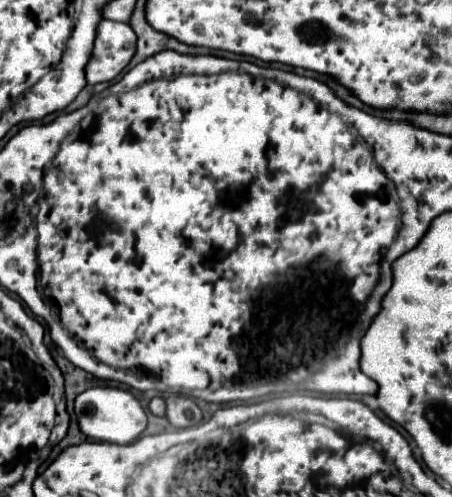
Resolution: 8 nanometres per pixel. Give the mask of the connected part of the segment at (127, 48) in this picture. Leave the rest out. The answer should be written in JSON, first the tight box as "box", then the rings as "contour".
{"box":[84,20,136,84],"contour":[[[102,20],[96,28],[96,40],[90,60],[84,68],[86,84],[114,80],[136,52],[136,34],[124,22]]]}

